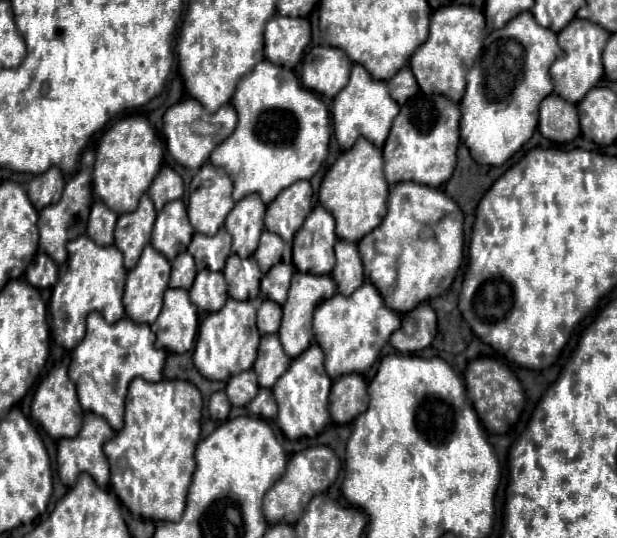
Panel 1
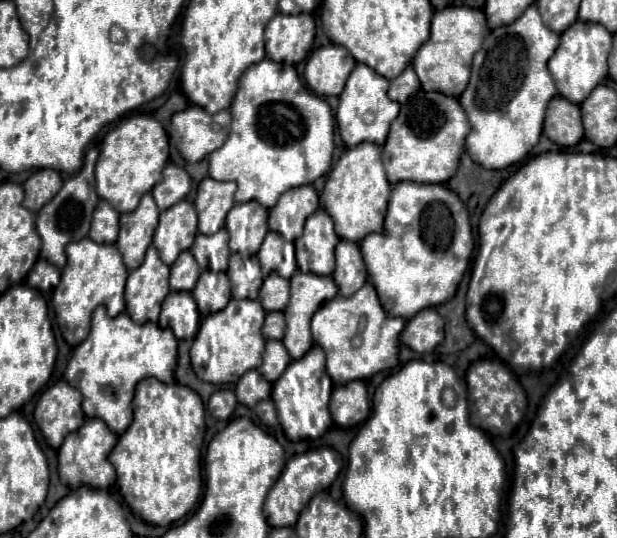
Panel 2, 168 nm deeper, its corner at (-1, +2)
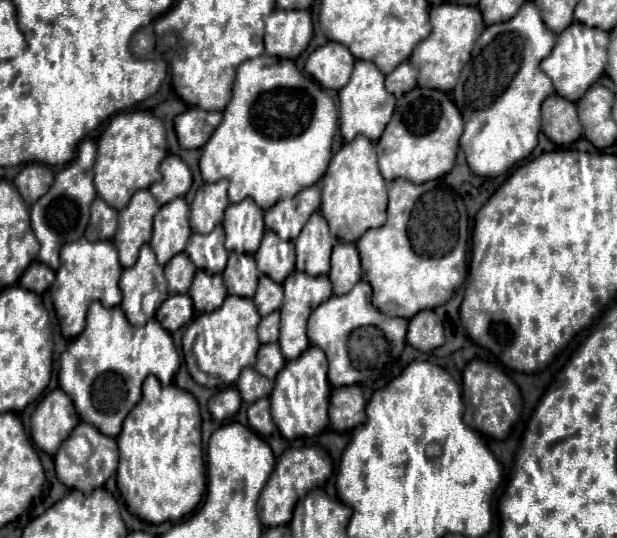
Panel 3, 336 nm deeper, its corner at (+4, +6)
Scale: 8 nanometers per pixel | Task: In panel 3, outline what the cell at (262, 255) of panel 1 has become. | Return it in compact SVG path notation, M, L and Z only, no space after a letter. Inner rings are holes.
M266 232L262 244L256 252L258 270L276 282L283 283L294 271L296 262L295 248L291 241L283 241L276 232Z

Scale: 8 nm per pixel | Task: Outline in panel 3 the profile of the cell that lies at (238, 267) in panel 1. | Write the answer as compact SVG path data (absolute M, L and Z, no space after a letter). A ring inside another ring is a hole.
M230 252L226 270L222 272L224 284L228 288L228 294L246 296L252 298L256 294L258 286L258 268L254 262L254 256L238 256L236 252Z

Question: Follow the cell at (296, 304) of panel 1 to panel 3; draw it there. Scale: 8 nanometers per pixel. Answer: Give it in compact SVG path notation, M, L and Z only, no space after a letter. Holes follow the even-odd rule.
M294 270L286 280L284 280L284 302L280 308L282 314L282 332L280 332L280 350L286 356L286 360L294 360L298 358L310 344L306 338L306 322L310 312L322 304L324 300L328 300L334 292L332 292L332 284L328 280L328 276L310 276L306 272L298 272Z

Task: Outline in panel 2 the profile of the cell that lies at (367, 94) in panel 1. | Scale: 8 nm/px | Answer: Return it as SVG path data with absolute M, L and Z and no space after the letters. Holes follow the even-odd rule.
M367 64L355 66L355 72L351 72L343 94L339 96L339 108L337 108L337 126L347 146L357 146L361 142L373 142L379 146L385 144L389 126L399 114L399 104L387 96L387 88L389 80L385 76L379 76Z

